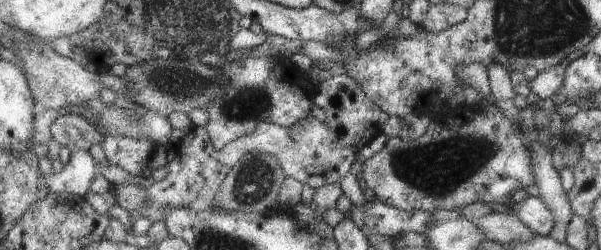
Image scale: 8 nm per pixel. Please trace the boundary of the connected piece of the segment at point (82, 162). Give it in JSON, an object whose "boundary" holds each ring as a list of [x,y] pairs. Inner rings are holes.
{"boundary":[[[86,150],[72,151],[69,163],[61,172],[48,176],[50,188],[54,194],[74,194],[87,197],[98,177],[98,168],[94,156]]]}

